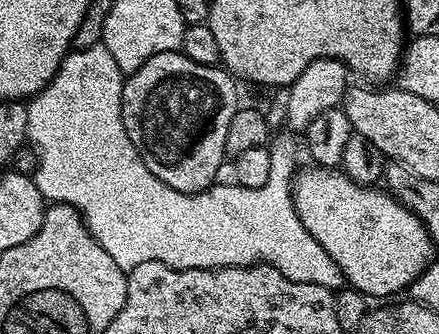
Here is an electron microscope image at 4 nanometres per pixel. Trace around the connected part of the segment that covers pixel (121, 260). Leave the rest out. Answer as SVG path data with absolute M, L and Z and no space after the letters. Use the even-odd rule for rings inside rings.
M98 43L86 49L73 49L66 53L61 61L61 65L57 69L57 73L47 83L47 87L40 89L36 97L28 102L27 141L30 146L33 144L37 148L37 170L32 170L31 176L46 202L69 205L72 209L77 210L85 221L89 234L99 243L99 247L103 247L103 251L107 251L107 255L111 255L111 259L115 259L117 266L126 271L139 267L139 263L147 263L148 261L158 261L164 265L171 266L173 269L223 269L230 265L256 265L264 263L275 267L280 273L287 275L287 279L292 281L315 283L319 287L327 287L334 291L342 288L343 278L339 267L335 263L335 259L331 259L331 255L327 255L327 251L323 251L323 247L319 247L315 235L311 235L311 231L307 231L307 227L303 227L303 223L295 211L292 188L293 179L298 172L299 164L297 165L297 161L293 156L296 155L297 149L299 153L299 141L298 138L297 141L293 138L296 136L292 132L284 131L285 133L279 134L278 137L276 134L270 140L267 148L271 155L271 175L267 178L267 183L263 183L263 187L251 187L248 189L236 183L228 183L229 185L214 183L201 193L175 191L175 187L167 187L167 183L163 183L155 175L151 175L147 163L143 163L139 151L131 143L131 139L123 127L121 100L123 99L124 86L125 77L118 64L115 63L115 59L111 57L111 53L105 45Z

